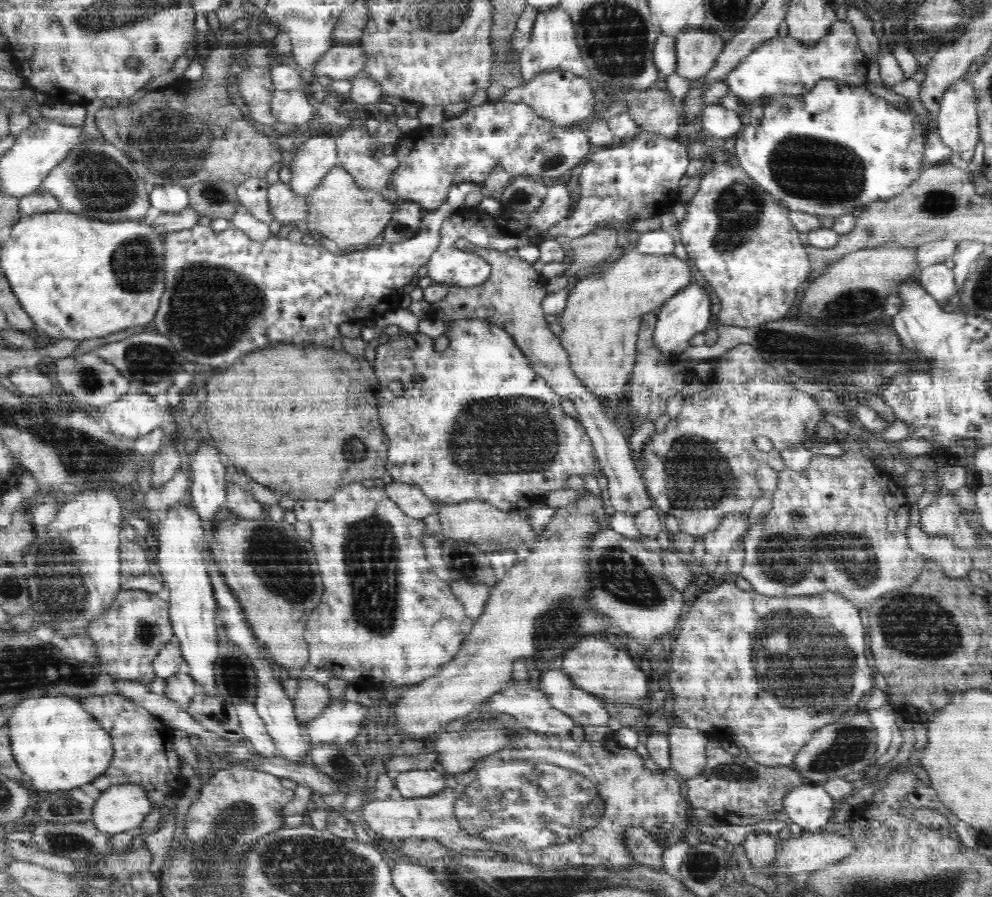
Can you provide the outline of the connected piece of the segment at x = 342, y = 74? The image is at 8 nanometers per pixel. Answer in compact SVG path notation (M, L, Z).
M359 39L352 44L334 44L316 61L313 77L349 80L360 74L365 62L366 55L359 45Z

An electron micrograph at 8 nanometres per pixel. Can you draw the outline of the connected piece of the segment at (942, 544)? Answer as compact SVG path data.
M914 524L906 527L905 535L914 552L934 560L950 578L968 577L975 569L971 553L954 546L953 540L947 536L928 536Z

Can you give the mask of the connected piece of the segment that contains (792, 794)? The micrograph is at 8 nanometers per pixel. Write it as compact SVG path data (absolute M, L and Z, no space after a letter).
M802 784L795 789L790 790L783 798L783 810L792 819L794 824L801 826L806 831L818 831L821 832L822 826L824 826L830 816L834 812L835 800L827 793L827 790L822 784Z

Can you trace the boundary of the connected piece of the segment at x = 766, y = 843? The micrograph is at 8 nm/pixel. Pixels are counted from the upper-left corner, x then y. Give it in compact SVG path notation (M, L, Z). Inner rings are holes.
M766 832L750 833L743 840L743 846L746 850L747 858L756 872L770 871L770 864L778 854L778 837Z

